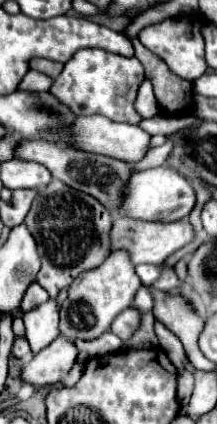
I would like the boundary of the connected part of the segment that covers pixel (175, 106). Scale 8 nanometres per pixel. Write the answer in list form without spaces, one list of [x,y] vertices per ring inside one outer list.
[[[137,38],[133,40],[133,48],[135,56],[145,66],[145,78],[151,80],[161,110],[167,114],[189,114],[193,108],[191,84],[173,74],[167,64],[145,48]]]

